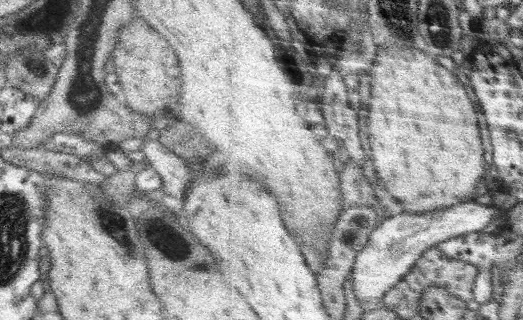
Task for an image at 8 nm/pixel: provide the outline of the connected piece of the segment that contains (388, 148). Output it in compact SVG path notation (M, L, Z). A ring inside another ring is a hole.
M387 43L386 47L377 49L376 57L375 66L369 74L373 98L370 100L367 126L371 130L371 159L377 174L381 174L383 186L403 204L407 213L433 212L475 201L473 194L477 184L483 178L491 182L492 176L485 176L487 150L481 138L479 114L463 82L436 56L417 47Z

